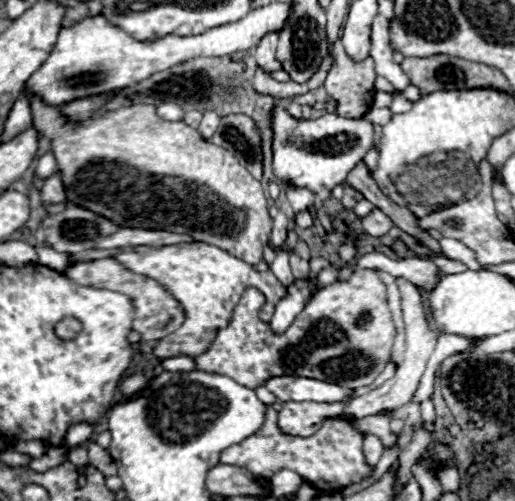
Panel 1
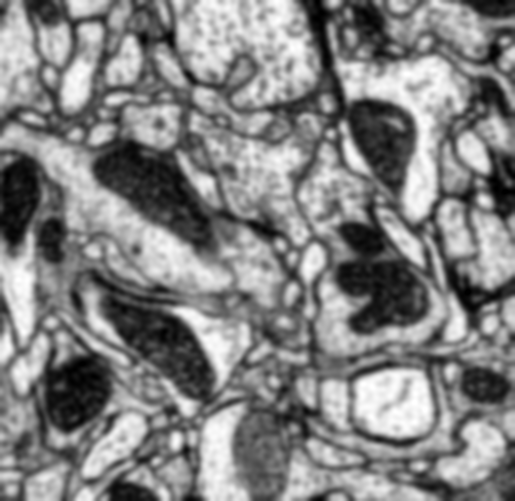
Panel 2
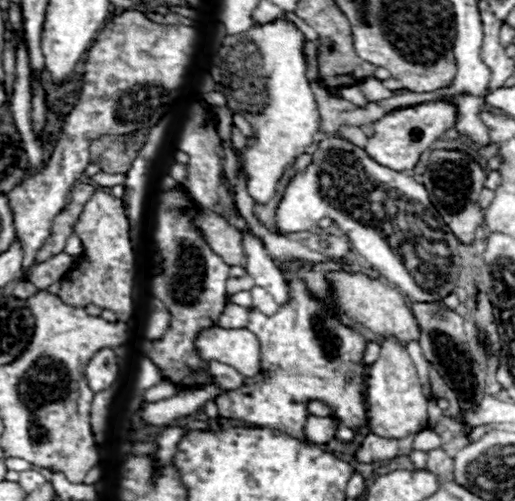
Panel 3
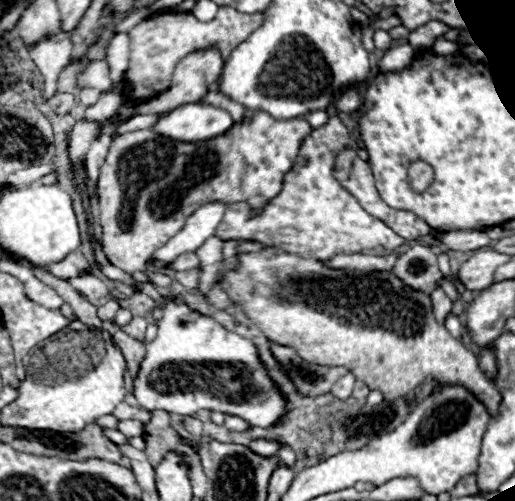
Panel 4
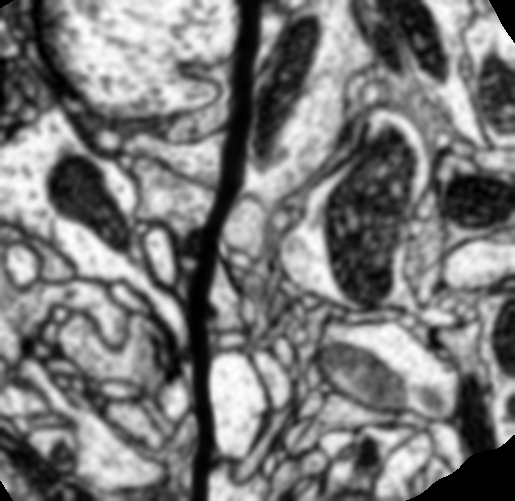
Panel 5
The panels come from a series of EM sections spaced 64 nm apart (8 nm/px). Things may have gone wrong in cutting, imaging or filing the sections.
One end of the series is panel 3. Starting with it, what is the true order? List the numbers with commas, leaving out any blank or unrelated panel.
3, 5, 2, 4, 1

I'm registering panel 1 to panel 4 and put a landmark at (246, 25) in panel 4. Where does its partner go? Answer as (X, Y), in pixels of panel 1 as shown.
(239, 453)

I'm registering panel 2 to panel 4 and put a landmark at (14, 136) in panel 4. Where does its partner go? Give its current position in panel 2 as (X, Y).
(491, 391)

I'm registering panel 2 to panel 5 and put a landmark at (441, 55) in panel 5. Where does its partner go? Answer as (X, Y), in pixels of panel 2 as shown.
(4, 258)

